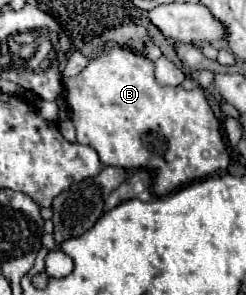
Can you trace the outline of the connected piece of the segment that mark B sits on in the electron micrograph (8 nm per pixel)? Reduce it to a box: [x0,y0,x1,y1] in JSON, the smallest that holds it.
[62,46,230,196]

